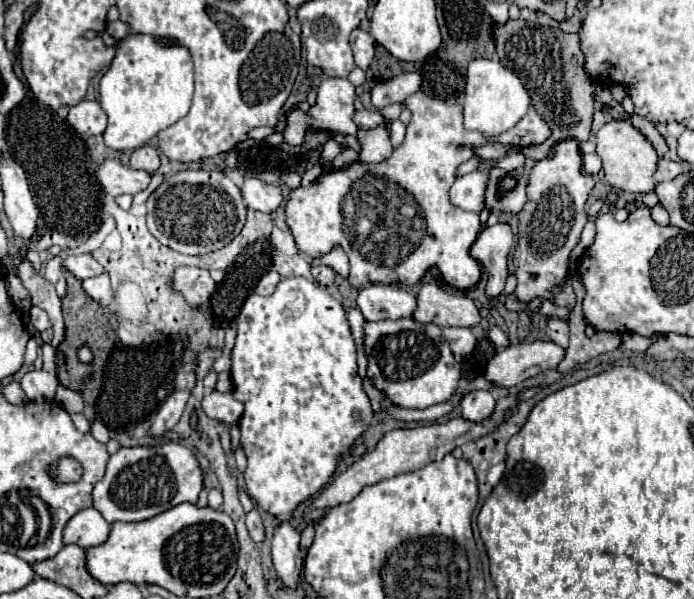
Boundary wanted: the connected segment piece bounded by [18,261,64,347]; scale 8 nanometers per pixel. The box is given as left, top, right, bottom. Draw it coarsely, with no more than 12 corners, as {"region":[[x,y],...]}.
{"region":[[28,261],[18,277],[30,291],[32,305],[44,309],[52,323],[52,347],[64,339],[60,297],[52,283],[34,273]]}

